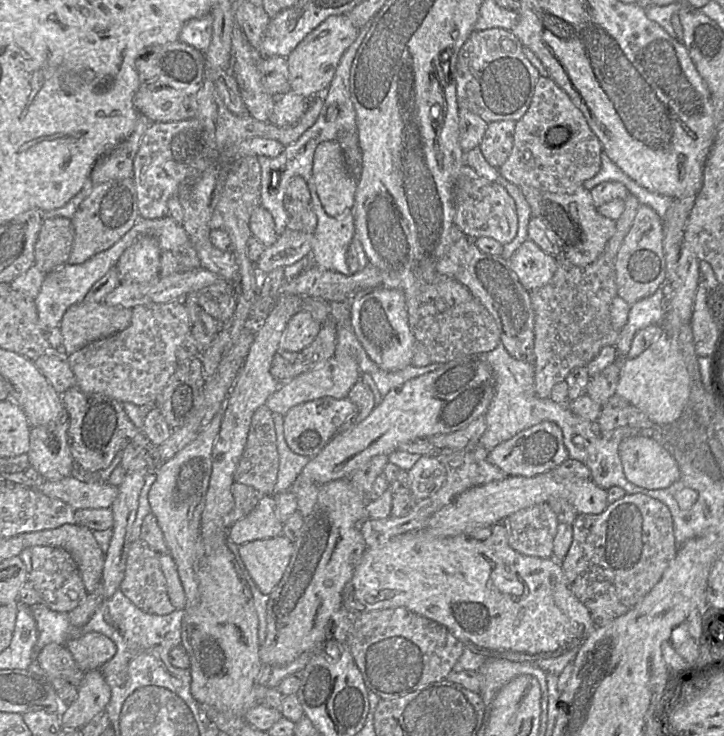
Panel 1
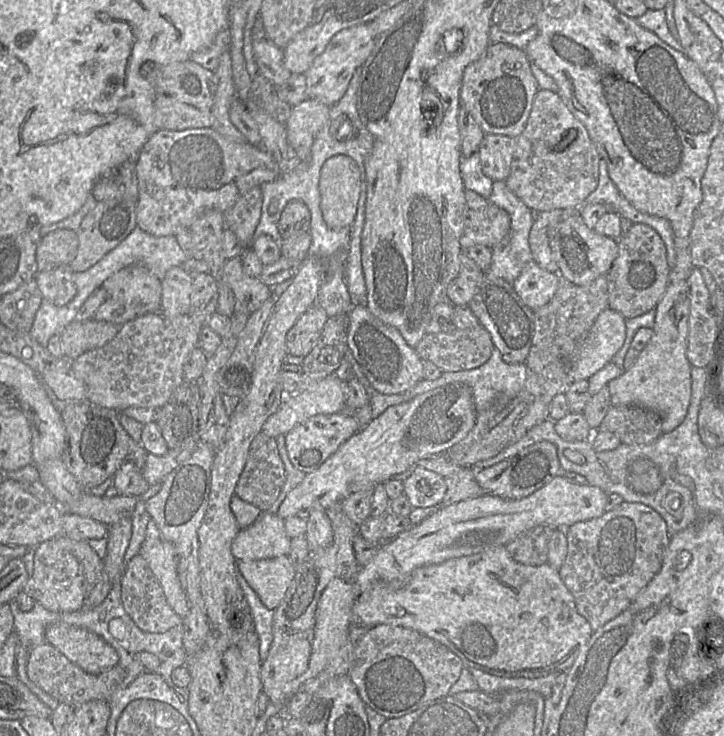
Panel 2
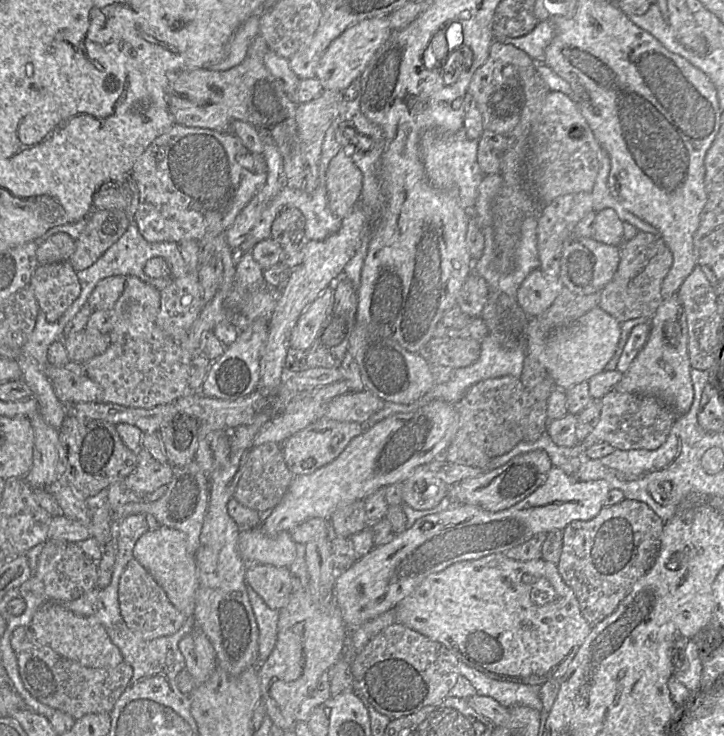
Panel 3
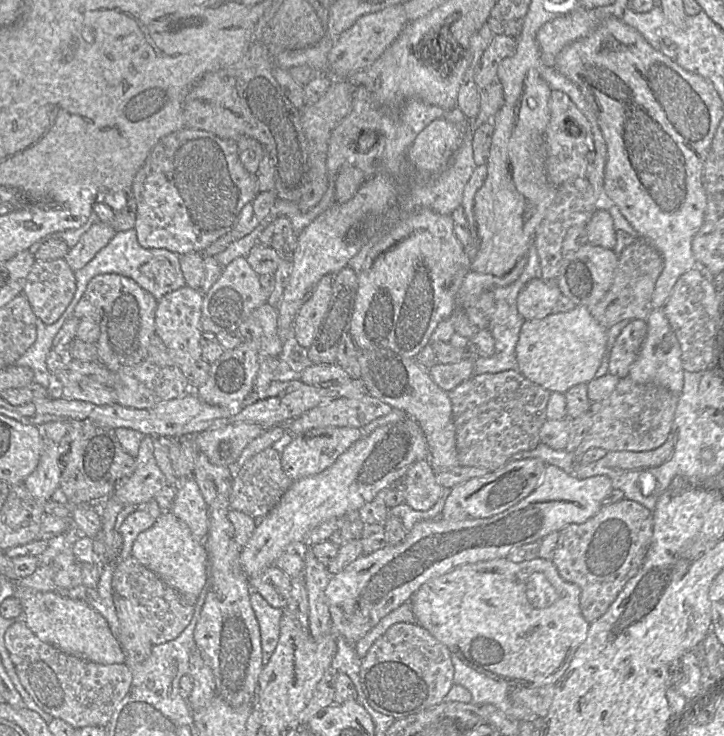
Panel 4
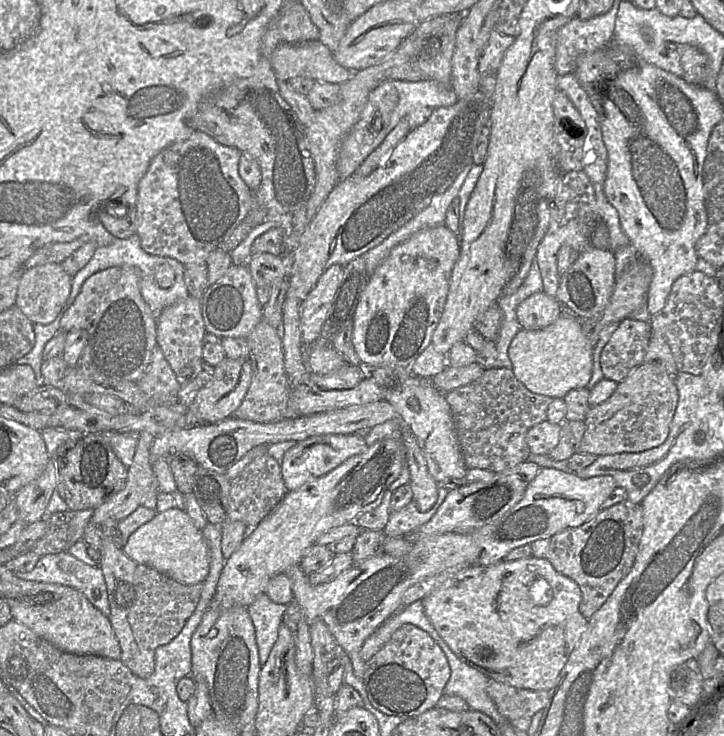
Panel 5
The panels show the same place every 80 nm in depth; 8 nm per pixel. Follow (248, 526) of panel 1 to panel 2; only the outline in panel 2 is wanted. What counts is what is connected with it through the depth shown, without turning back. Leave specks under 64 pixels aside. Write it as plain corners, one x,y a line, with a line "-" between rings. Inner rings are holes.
262,512
256,521
247,528
240,529
231,546
236,560
262,560
289,555
291,539
284,529
284,519
276,513

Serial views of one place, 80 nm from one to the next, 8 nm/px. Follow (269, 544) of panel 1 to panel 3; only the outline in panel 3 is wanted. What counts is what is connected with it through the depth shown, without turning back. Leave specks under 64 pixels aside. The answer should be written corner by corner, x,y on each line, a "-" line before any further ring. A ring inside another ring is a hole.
248,565
246,582
271,609
278,611
287,605
292,593
288,567

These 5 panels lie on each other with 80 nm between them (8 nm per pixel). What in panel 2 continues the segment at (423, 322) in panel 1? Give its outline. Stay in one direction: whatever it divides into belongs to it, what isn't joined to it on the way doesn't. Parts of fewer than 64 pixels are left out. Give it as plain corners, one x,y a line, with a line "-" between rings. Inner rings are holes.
479,323
467,329
455,329
451,332
426,333
417,344
416,352
422,360
435,364
443,372
470,370
485,363
494,348
489,332

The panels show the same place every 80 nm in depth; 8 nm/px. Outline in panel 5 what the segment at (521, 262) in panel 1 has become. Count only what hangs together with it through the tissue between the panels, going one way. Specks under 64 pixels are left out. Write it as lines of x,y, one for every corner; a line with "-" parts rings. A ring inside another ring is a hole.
543,291
534,293
517,307
516,315
522,329
543,329
561,315
562,305

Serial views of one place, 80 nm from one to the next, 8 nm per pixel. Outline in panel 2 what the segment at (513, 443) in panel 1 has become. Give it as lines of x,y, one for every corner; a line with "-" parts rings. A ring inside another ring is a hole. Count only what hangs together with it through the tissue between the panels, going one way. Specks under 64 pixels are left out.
540,441
491,467
476,469
475,479
485,493
505,499
521,499
547,484
560,468
556,446
548,441

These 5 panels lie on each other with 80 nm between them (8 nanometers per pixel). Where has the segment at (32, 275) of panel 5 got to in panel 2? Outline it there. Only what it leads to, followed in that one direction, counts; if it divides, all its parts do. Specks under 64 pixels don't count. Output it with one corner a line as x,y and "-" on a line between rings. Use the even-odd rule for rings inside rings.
69,265
37,272
35,280
43,299
61,307
69,303
77,294
77,288
72,279
73,270

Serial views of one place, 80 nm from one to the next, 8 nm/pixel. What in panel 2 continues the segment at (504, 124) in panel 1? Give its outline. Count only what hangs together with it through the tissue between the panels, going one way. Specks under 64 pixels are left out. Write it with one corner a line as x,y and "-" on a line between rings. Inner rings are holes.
485,134
480,146
480,160
483,173
495,180
505,180
511,168
516,149
516,139
500,134

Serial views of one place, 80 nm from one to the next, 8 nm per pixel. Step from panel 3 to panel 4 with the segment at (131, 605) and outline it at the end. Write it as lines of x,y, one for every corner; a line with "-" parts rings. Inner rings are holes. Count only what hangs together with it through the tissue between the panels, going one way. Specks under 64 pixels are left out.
132,556
114,566
111,588
119,620
117,639
125,655
138,663
150,657
154,646
178,637
193,616
195,606
186,604
176,590

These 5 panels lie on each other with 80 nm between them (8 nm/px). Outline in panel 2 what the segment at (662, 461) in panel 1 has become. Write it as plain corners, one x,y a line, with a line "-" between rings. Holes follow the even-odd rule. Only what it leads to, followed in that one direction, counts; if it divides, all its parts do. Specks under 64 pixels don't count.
640,458
628,466
626,484
636,492
652,494
662,486
663,477
656,464

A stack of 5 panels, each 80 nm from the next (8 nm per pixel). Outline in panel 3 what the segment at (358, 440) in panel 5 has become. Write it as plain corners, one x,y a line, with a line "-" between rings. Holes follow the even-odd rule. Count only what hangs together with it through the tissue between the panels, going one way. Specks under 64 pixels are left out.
321,418
286,439
282,455
294,476
312,474
335,460
350,441
362,433
362,425
358,422
340,422

